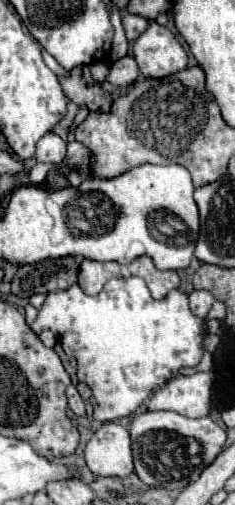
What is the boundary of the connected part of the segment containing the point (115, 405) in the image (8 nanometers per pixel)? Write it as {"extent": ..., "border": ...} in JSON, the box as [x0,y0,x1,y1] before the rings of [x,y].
{"extent":[31,276,205,422],"border":[[[139,276],[113,278],[95,296],[87,296],[77,284],[63,292],[49,294],[39,308],[37,320],[31,324],[31,328],[35,334],[53,330],[65,354],[77,358],[77,378],[91,388],[97,400],[93,418],[99,422],[111,422],[133,414],[151,396],[151,392],[163,386],[181,368],[197,366],[205,352],[205,330],[201,328],[201,320],[189,310],[187,294],[183,294],[181,290],[171,290],[163,300],[155,300],[151,298],[145,280]]]}

